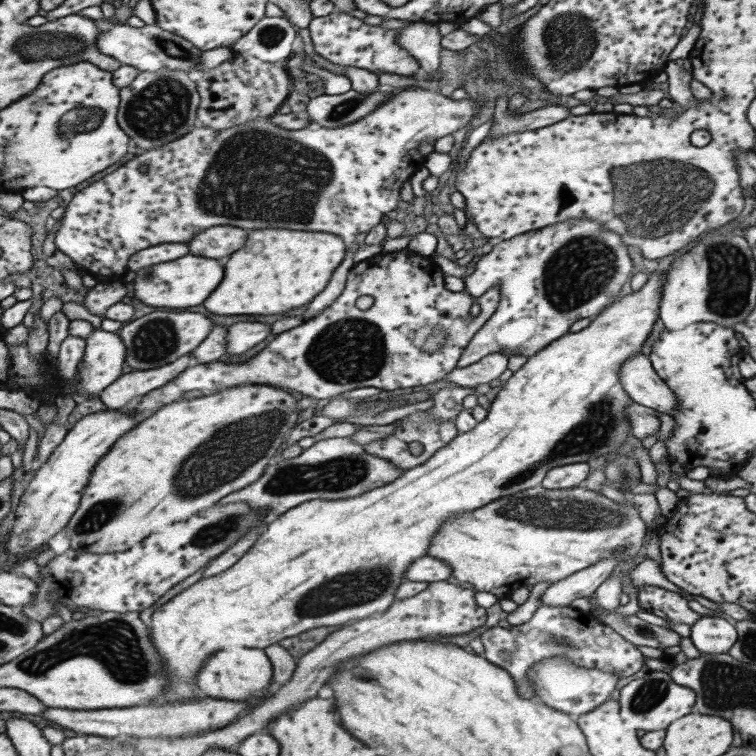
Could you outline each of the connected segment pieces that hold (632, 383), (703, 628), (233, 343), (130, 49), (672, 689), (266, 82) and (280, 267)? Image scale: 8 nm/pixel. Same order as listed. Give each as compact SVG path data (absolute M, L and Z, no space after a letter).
M641 352L619 367L618 379L623 392L633 403L667 415L677 407L673 392L665 386L653 371L649 358Z
M700 616L690 626L688 638L701 655L723 654L735 644L737 635L735 627L721 617Z
M237 322L227 328L227 346L225 352L233 356L243 356L247 348L257 346L269 336L269 324L261 322Z
M115 23L109 30L99 33L96 47L103 54L117 59L120 64L133 66L138 72L155 72L162 68L191 72L191 70L196 70L196 64L200 62L199 49L184 38L167 32L155 24L131 28L126 24Z
M649 671L649 674L631 680L620 689L616 700L619 707L619 716L633 730L651 732L664 730L674 720L692 712L695 704L695 693L690 688L675 684L668 673Z
M232 52L232 57L225 62L201 70L201 77L195 82L200 96L196 125L207 127L210 133L219 132L247 121L268 118L277 112L278 106L287 98L292 88L286 62L285 58L277 62L261 62L252 56Z
M261 228L247 230L245 246L233 252L225 262L225 274L221 284L203 300L203 306L217 316L233 316L233 314L281 314L291 308L299 308L307 304L315 294L319 294L333 268L343 259L348 241L328 232L295 232L283 228Z

